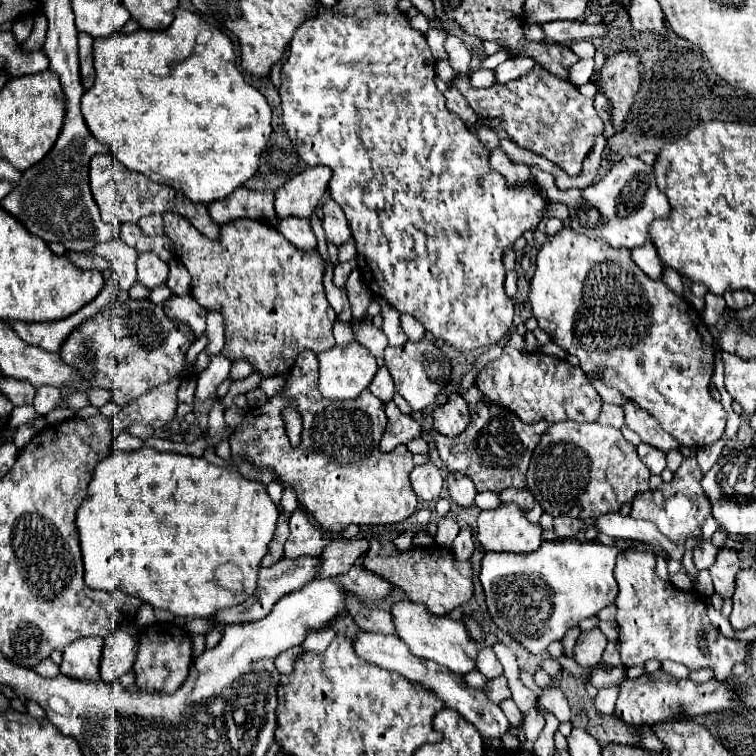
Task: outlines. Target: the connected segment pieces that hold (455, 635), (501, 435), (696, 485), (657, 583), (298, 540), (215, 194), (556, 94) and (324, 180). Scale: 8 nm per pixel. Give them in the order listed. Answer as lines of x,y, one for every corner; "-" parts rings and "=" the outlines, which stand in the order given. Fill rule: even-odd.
411,601
395,603
391,609
391,615
393,615
393,623
397,627
399,639
403,639
409,645
413,655
417,655
421,659
435,661
439,665
445,665
447,669
461,673
461,675
467,675
473,669
477,669
475,661
477,661
479,651
485,647
493,646
493,643
497,641
497,637
492,633
487,634
487,637
481,641
475,641
461,621
455,621
451,617
429,615
429,611
423,605
417,605
=
477,385
469,387
463,397
467,397
467,405
471,411
471,423
469,427
453,437
441,437
437,431
433,431
437,451
449,469
449,473
463,473
473,479
477,491
493,491
501,493
509,487
527,487
527,469
529,461
533,457
533,449
537,447
541,435
549,427
549,423
541,421
535,425
525,425
517,415
511,411
505,411
503,407
497,407
495,403
489,403
481,391
477,391
=
685,457
681,467
675,471
675,477
669,483
663,483
661,487
653,491
645,491
641,495
635,497
633,505
631,505
631,517
633,519
645,519
651,521
659,527
659,531
663,535
667,535
667,539
673,539
673,543
685,543
687,537
699,529
703,525
703,521
711,515
711,503
705,497
703,489
701,489
701,469
695,457
=
625,549
617,555
615,579
619,583
617,623
619,623
619,645
621,661
625,667
643,665
649,659
671,659
683,663
689,669
713,669
715,679
725,681
731,675
735,663
745,661
747,641
723,637
707,617
707,601
697,591
681,591
669,581
655,575
655,559
647,551
-
699,631
707,633
709,655
703,655
697,647
=
295,509
289,517
291,535
285,543
285,557
299,557
299,555
319,555
331,539
309,521
305,509
=
175,9
175,21
171,23
171,27
165,33
163,31
145,31
145,29
139,29
131,35
113,33
113,35
95,39
93,51
95,51
97,77
95,77
95,85
89,91
85,91
85,95
81,99
81,113
83,113
83,119
89,127
89,131
93,133
93,137
99,139
101,143
107,143
111,147
113,157
117,161
121,161
129,171
139,171
145,177
149,177
161,185
169,185
169,187
181,191
193,203
211,203
211,201
223,199
225,195
233,193
237,187
243,187
257,173
261,153
267,147
269,135
271,135
271,107
269,107
267,99
237,69
237,65
231,57
231,39
225,33
221,33
217,27
203,21
196,12
=
533,67
525,77
489,89
473,89
469,79
453,79
453,85
465,95
479,117
501,117
501,127
519,145
563,167
569,175
581,171
581,163
591,151
595,137
603,133
601,117
592,98
583,97
577,87
557,79
543,67
=
325,165
307,167
303,173
287,181
275,195
275,211
279,217
305,217
309,219
327,191
333,171

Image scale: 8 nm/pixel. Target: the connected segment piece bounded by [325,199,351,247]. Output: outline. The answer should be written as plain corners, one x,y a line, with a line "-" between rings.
327,199
325,205
333,205
333,229
327,231
327,241
333,243
333,245
341,245
345,241
351,239
351,229
349,229
349,223
341,211
341,207
333,201
333,199

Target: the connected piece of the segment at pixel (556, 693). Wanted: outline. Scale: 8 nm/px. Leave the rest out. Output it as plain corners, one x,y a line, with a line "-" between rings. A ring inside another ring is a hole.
561,673
555,677
555,687
553,689
543,689
543,695
537,699
537,705
543,711
553,713
563,723
563,721
571,719
571,713
569,713
569,705
567,705
565,695
559,689
559,679
561,679

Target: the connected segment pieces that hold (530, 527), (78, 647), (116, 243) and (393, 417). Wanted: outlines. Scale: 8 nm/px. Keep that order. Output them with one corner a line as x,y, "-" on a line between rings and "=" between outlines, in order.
507,503
479,513
477,539
485,551
499,553
533,553
543,543
541,527
529,523
521,507
=
77,639
63,649
61,673
73,679
99,679
99,659
101,659
103,639
=
113,239
107,243
99,243
91,249
95,255
103,255
117,275
117,283
121,289
129,291
137,283
137,251
129,249
121,239
=
393,401
385,405
385,413
387,413
387,429
379,443
381,451
389,453
389,451
393,451
395,445
409,443
411,439
419,437
421,423
417,423
411,415
401,413

